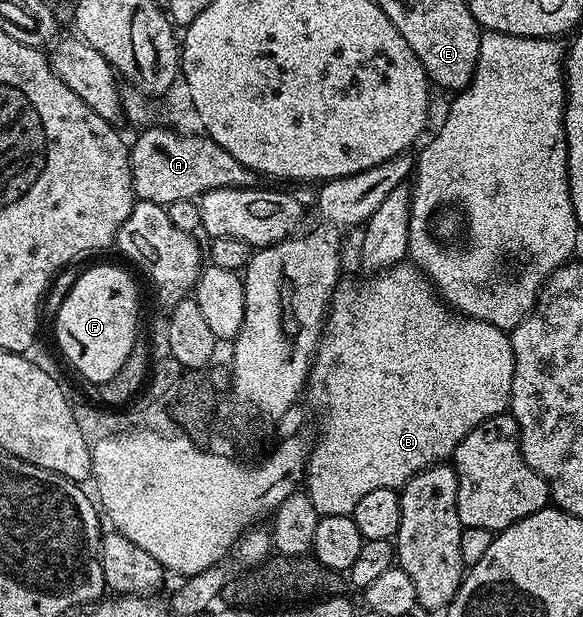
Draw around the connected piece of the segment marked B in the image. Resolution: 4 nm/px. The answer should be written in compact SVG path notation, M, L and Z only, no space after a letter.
M411 263L389 265L387 269L381 269L369 277L372 277L369 281L341 280L332 290L332 303L328 307L324 331L320 335L316 355L308 371L306 401L308 397L309 407L320 416L320 438L315 438L312 454L308 456L306 492L310 503L314 503L314 511L321 517L351 515L354 507L358 507L358 502L369 491L378 491L378 487L399 490L416 473L421 473L431 465L447 462L456 452L456 444L466 439L466 435L470 435L470 431L474 431L478 423L505 412L510 405L510 387L514 383L514 351L511 336L505 330L473 317L463 316L445 305L433 289L432 282L425 277L422 270Z

